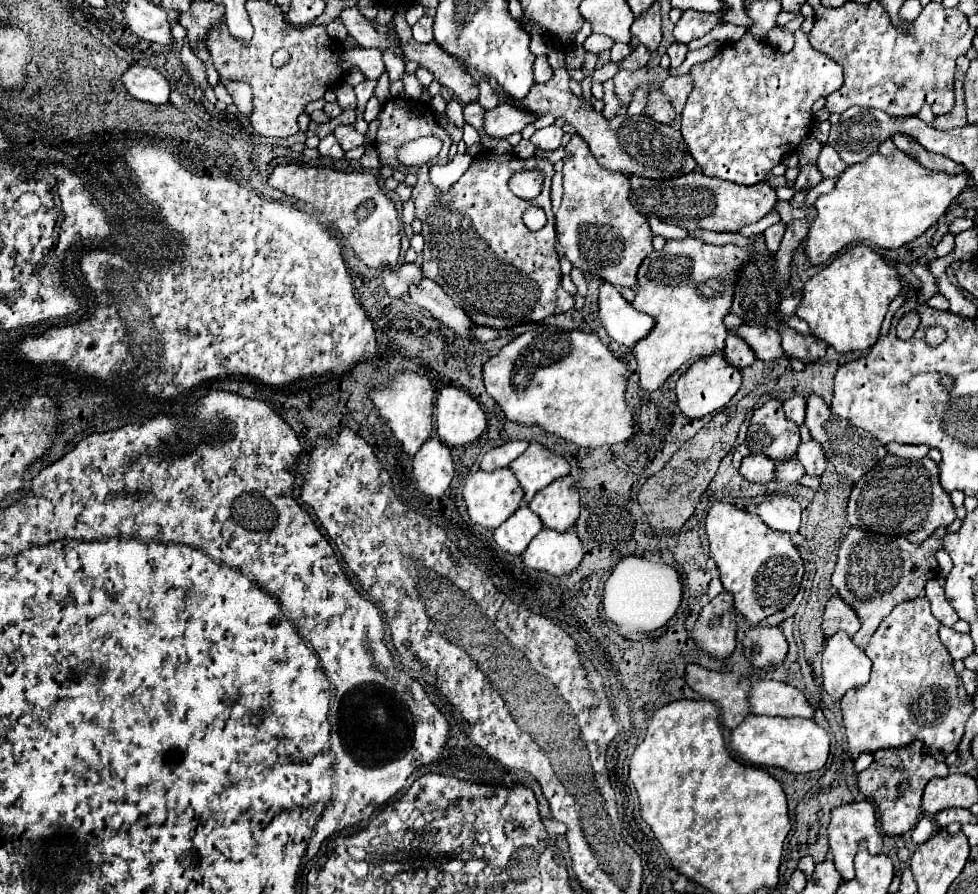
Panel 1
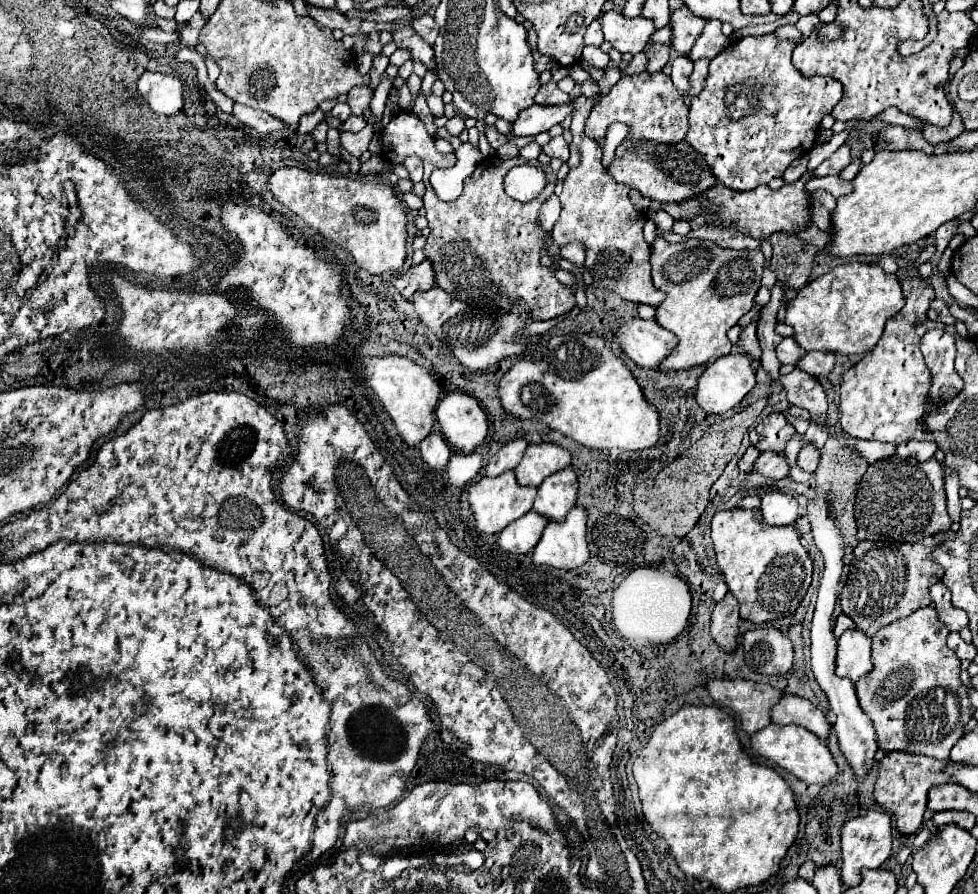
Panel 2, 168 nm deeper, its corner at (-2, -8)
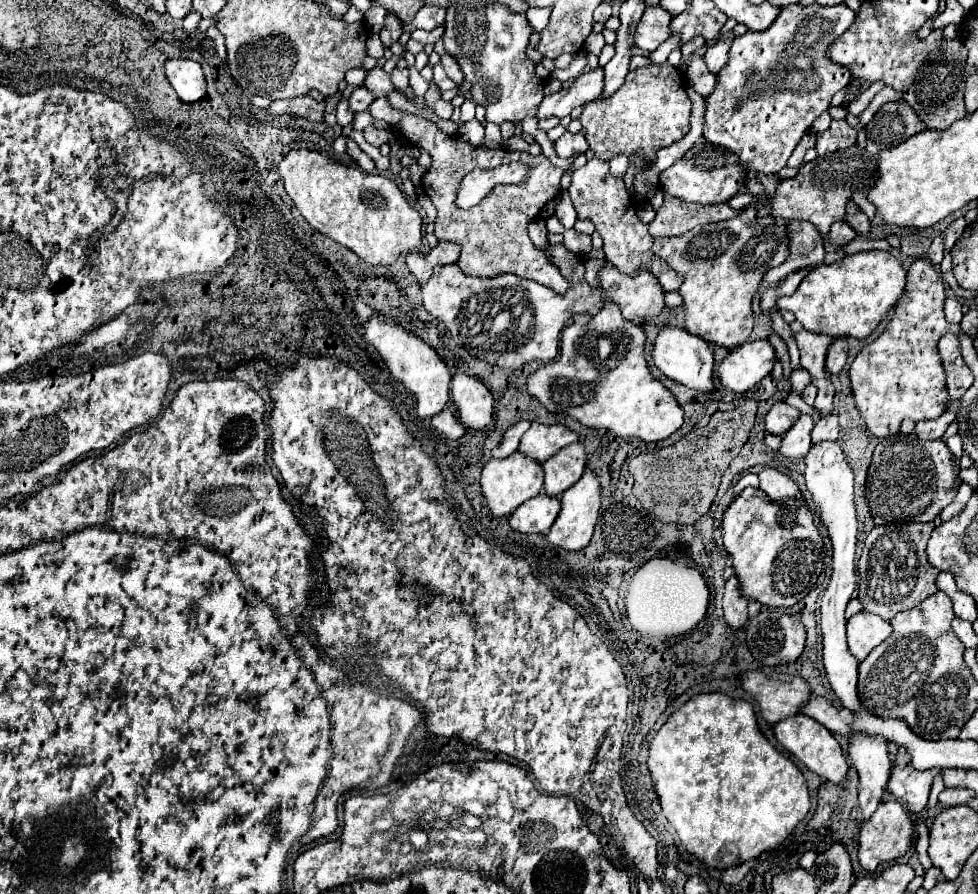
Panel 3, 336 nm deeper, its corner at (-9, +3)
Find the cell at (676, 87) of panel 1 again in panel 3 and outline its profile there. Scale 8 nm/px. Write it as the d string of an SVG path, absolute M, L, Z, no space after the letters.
M727 32L727 34L723 34L721 36L721 40L715 44L715 46L711 46L711 48L707 48L707 52L705 52L705 62L707 62L707 68L713 72L713 74L717 74L725 64L727 64L727 60L729 60L729 48L731 48L731 42L733 42L733 32Z

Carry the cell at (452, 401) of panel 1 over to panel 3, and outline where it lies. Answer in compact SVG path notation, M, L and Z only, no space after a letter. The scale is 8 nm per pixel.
M465 372L453 376L451 396L459 412L459 420L465 428L481 430L493 420L493 394L487 386Z

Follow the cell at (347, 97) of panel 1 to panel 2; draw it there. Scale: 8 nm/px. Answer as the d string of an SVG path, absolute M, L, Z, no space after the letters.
M368 85L352 87L348 93L348 105L352 109L352 115L362 115L362 111L370 105L370 99L372 99L372 89Z

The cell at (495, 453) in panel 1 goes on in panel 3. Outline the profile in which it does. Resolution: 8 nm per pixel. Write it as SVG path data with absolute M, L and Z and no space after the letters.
M521 420L521 422L517 422L517 424L513 424L513 426L503 434L503 440L497 444L497 448L491 450L491 456L493 456L493 458L507 458L507 456L511 456L511 454L517 450L519 440L521 440L521 436L525 434L525 430L527 430L529 426L531 426L529 420Z

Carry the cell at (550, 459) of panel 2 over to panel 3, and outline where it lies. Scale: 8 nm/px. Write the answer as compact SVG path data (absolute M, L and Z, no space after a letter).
M533 422L531 428L525 432L525 436L521 438L519 452L527 454L543 464L555 452L559 452L561 448L565 448L567 444L577 442L577 440L579 440L579 436L575 432L571 432L569 428L565 428L563 424L545 426L545 424Z

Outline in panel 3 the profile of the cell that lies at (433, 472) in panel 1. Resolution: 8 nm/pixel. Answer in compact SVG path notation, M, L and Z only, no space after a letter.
M445 408L445 410L441 410L437 416L433 416L431 426L433 426L439 434L447 436L449 440L459 440L459 438L465 434L465 426L457 420L457 416L455 416L449 408Z

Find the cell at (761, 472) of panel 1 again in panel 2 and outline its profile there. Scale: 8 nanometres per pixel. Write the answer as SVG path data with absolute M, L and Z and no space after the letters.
M766 451L766 453L760 453L760 457L756 459L754 463L754 469L756 473L764 475L766 479L774 479L774 481L780 481L788 475L788 465L786 465L786 457L784 453L772 453L772 451Z

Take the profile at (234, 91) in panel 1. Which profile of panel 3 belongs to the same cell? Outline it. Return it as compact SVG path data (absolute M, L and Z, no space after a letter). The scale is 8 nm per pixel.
M297 96L287 100L275 100L267 110L273 114L297 114L301 118L321 122L325 112L325 102L317 102L311 96Z

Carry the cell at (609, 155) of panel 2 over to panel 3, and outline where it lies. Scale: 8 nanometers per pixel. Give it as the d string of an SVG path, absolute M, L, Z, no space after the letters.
M625 154L613 156L613 158L609 160L611 174L613 174L613 176L617 176L617 178L623 178L623 176L625 176L625 172L627 172L627 162L629 162L629 158L627 158Z

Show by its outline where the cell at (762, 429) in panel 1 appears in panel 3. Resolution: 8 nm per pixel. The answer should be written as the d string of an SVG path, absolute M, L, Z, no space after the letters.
M777 402L771 406L771 410L765 416L765 430L769 434L785 434L799 418L799 410L785 404L785 402Z

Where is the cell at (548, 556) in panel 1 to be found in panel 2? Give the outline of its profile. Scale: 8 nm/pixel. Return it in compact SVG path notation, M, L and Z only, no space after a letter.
M576 505L572 511L566 515L564 523L548 523L544 529L542 539L534 547L532 553L534 565L548 565L554 569L576 569L588 561L588 543L586 543L586 511Z

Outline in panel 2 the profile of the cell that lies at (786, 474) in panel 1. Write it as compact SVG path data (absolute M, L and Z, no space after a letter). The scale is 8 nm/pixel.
M806 445L804 449L800 449L800 453L798 453L798 467L800 467L802 471L814 473L818 461L820 461L820 451L818 451L816 447Z

